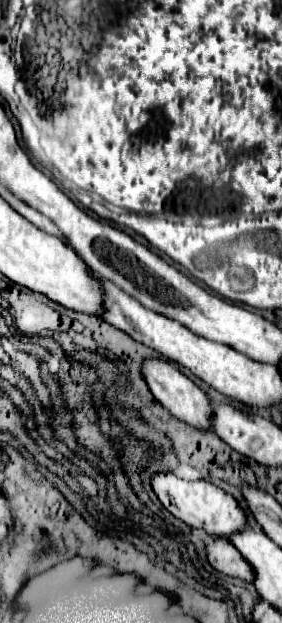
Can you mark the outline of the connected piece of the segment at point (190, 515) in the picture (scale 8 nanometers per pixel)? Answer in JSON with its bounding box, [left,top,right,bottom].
[152,472,246,538]

